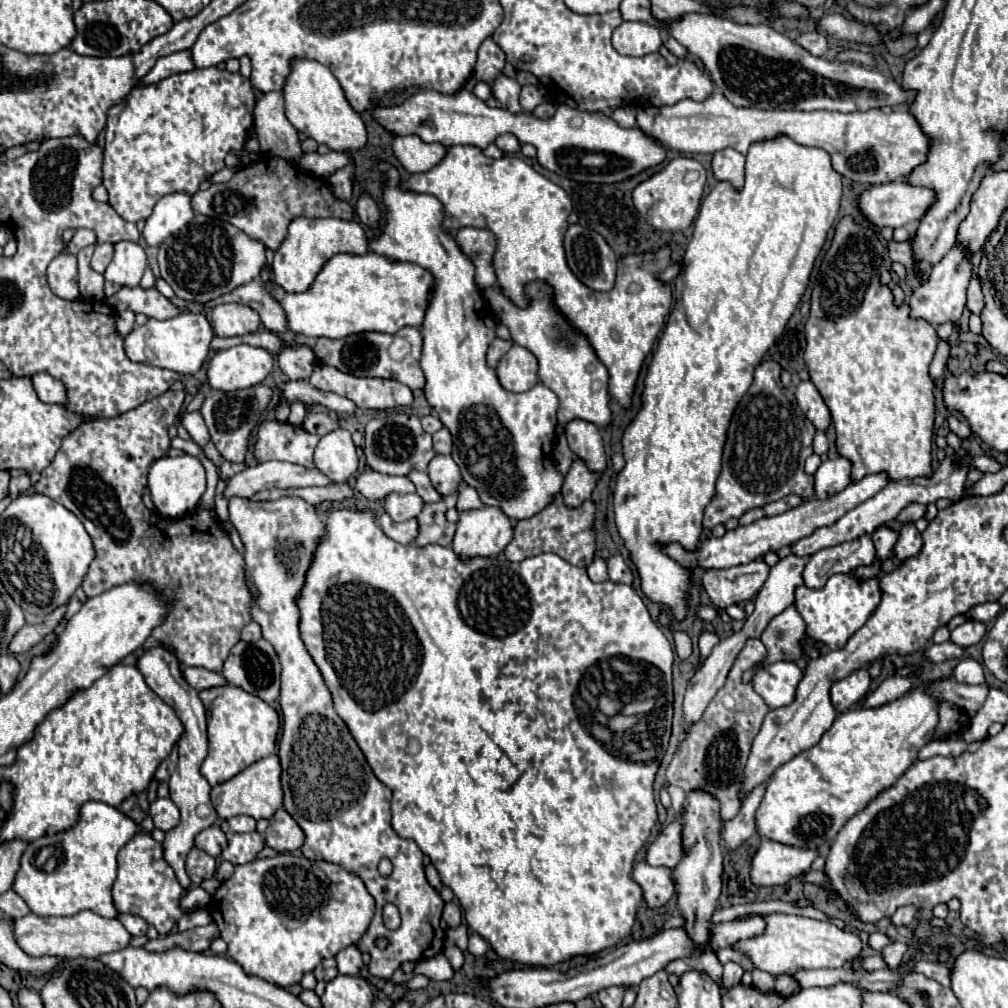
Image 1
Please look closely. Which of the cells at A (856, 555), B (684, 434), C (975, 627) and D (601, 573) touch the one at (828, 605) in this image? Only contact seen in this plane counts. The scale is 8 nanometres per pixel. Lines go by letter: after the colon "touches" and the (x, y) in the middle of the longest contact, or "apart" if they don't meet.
A: touches (827, 581)
B: apart
C: apart
D: apart

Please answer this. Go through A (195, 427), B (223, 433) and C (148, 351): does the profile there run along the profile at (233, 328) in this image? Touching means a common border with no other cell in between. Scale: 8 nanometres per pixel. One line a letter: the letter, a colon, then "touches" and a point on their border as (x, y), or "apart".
A: apart
B: apart
C: touches (210, 325)

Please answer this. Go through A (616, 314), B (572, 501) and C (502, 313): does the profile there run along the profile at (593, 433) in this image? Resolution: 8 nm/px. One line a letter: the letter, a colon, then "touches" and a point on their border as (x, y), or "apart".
A: apart
B: touches (587, 467)
C: touches (585, 421)

